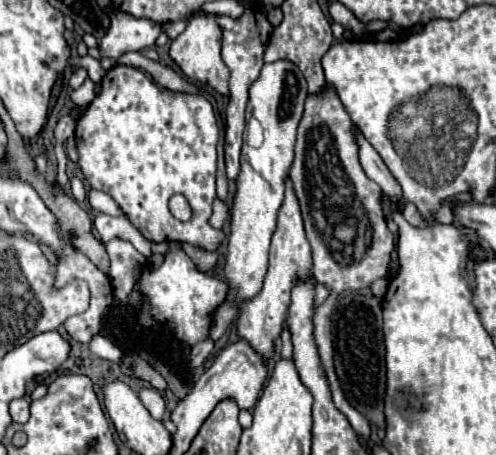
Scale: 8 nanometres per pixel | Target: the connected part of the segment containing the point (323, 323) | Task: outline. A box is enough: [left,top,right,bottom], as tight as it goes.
[290,87,394,437]

